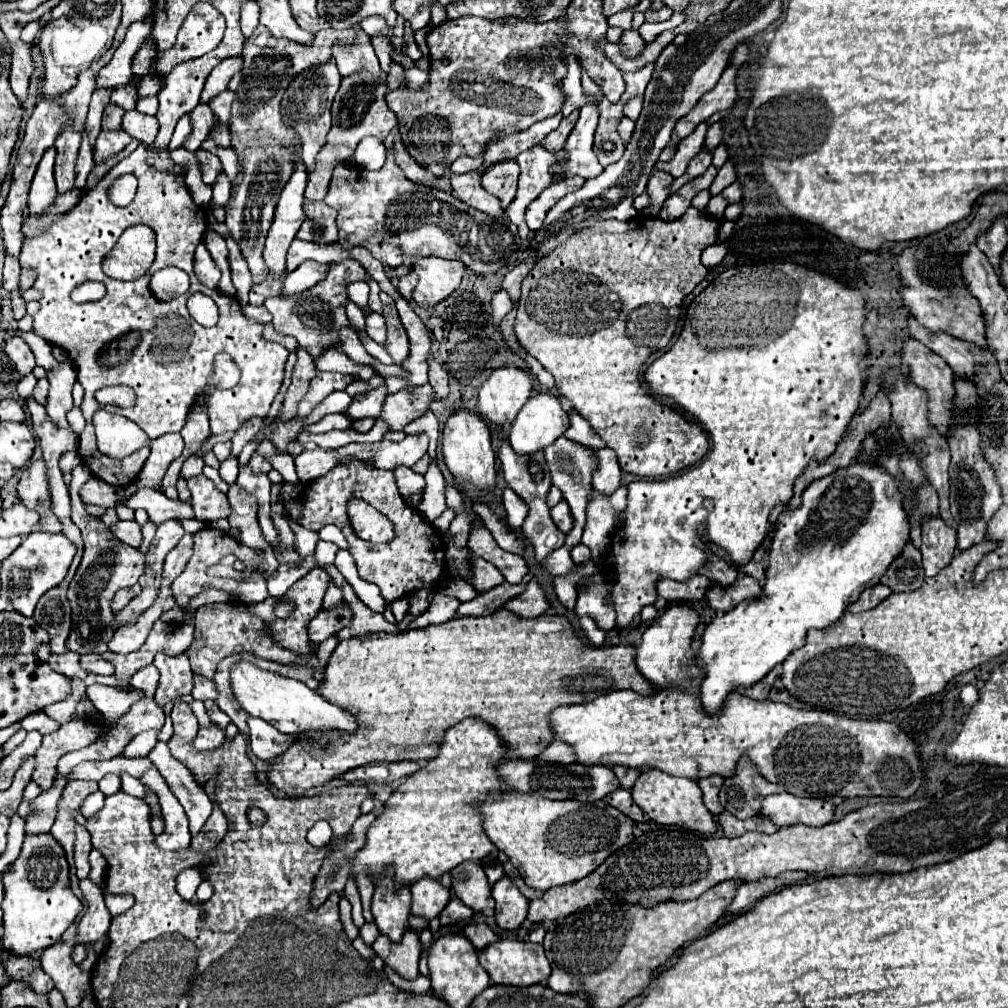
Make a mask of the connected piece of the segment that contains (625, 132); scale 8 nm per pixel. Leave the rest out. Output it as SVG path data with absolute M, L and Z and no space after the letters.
M623 117L620 121L620 124L618 125L617 130L623 140L629 141L632 137L632 134L634 133L634 128L635 122L627 117Z

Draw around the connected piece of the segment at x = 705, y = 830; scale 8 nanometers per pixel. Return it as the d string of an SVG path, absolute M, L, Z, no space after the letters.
M646 770L636 778L636 782L632 786L632 798L658 824L682 826L682 828L702 832L706 836L712 836L716 832L714 816L702 804L702 792L694 780L674 778L660 770Z

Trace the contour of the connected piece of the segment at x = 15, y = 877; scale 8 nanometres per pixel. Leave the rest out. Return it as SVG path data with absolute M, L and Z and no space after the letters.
M50 834L24 838L18 860L4 872L4 890L2 946L16 956L32 956L60 942L66 928L82 912L80 900L70 890L64 850Z

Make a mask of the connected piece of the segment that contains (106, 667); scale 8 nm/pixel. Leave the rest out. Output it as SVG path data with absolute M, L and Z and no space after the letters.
M84 654L80 658L82 668L94 674L114 674L114 666L110 666L108 660L102 658L102 654Z

